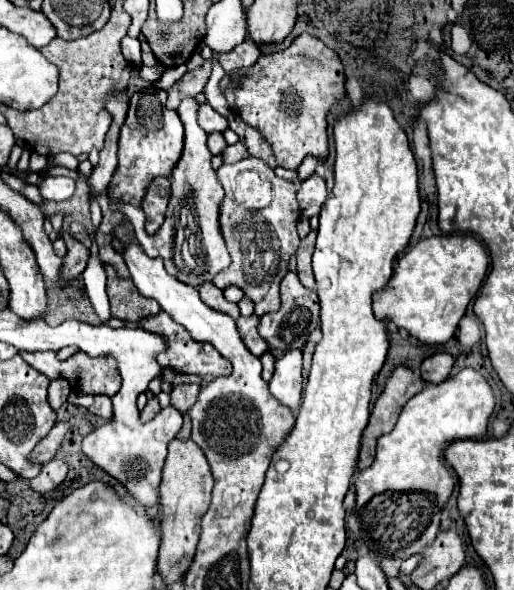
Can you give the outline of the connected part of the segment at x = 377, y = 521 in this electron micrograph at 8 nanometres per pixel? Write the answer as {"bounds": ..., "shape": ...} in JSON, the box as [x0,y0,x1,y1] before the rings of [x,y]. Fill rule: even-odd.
{"bounds":[356,367,494,559],"shape":[[[472,367],[438,385],[426,385],[402,409],[394,429],[378,439],[374,463],[356,479],[362,539],[378,557],[406,559],[424,551],[440,531],[440,511],[454,491],[454,477],[444,463],[446,447],[458,439],[480,439],[494,411],[488,381]]]}

